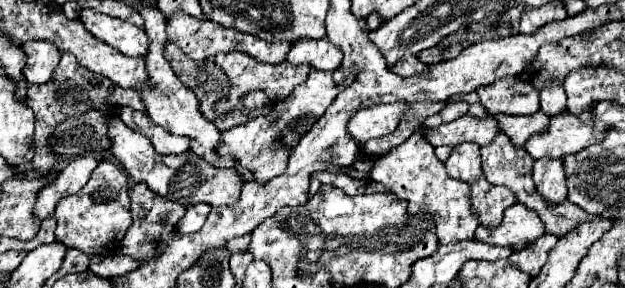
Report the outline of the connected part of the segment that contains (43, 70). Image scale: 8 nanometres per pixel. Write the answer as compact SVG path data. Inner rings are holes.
M35 40L35 42L25 42L23 50L27 52L27 64L23 68L23 74L29 84L45 84L55 66L61 60L61 52L53 42L45 40Z

